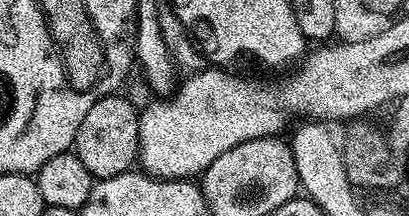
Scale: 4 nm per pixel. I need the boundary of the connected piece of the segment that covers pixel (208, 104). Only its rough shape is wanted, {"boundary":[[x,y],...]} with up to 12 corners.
{"boundary":[[211,65],[140,110],[138,162],[202,176],[280,134],[282,93]]}

